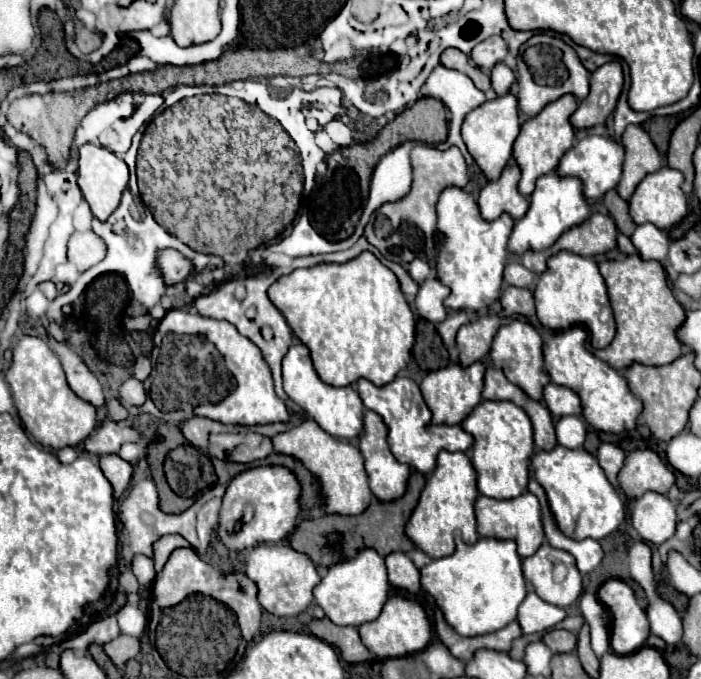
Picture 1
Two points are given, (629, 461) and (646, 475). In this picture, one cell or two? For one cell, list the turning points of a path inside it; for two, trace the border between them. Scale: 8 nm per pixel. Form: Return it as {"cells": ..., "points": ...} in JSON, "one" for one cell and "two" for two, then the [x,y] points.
{"cells":"one","points":[[642,464]]}

